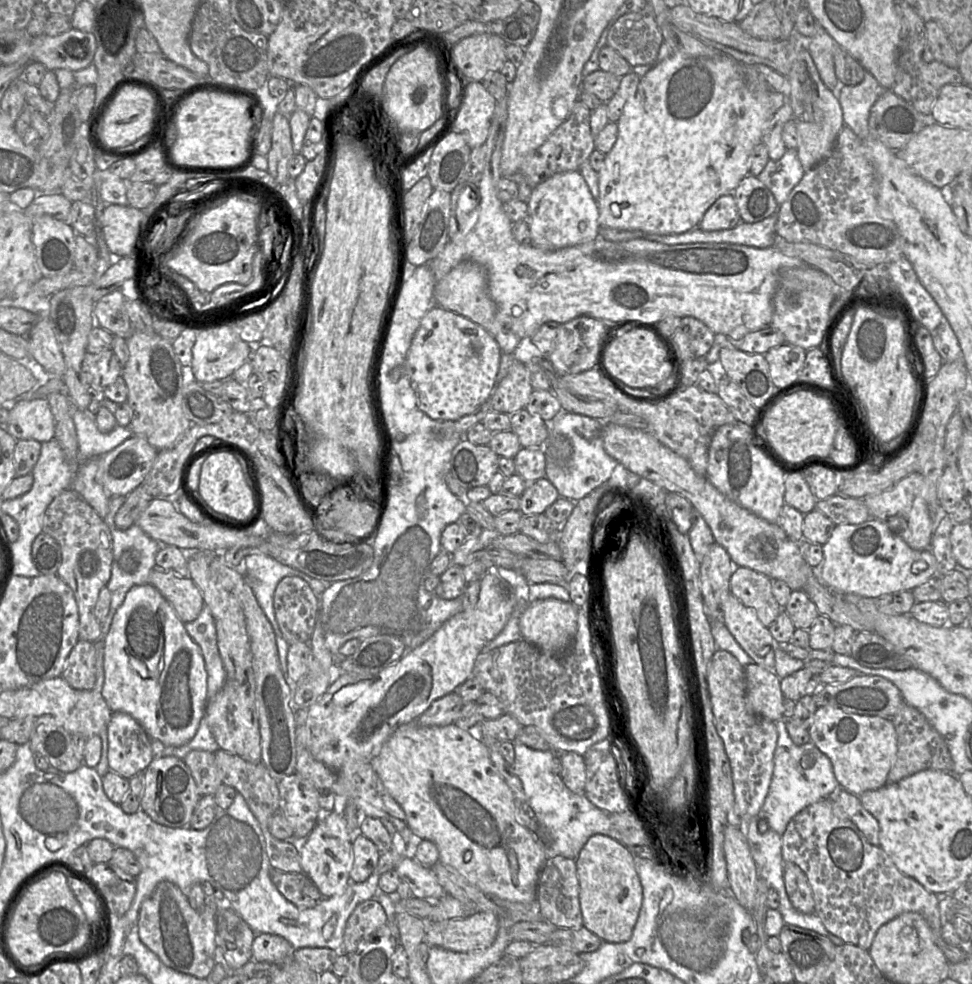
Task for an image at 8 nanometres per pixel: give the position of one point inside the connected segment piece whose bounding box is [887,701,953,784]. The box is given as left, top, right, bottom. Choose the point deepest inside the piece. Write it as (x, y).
(919, 746)

